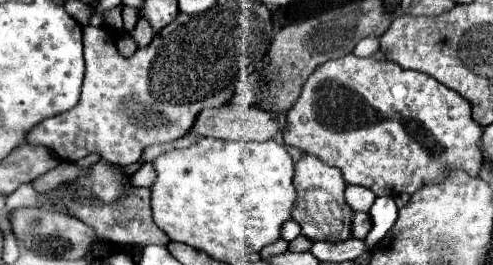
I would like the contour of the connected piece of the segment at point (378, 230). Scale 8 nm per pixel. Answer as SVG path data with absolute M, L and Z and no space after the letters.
M377 197L369 209L369 215L373 225L365 243L367 243L367 249L373 249L373 245L377 245L377 241L385 237L385 233L391 229L397 219L397 205L393 197Z

